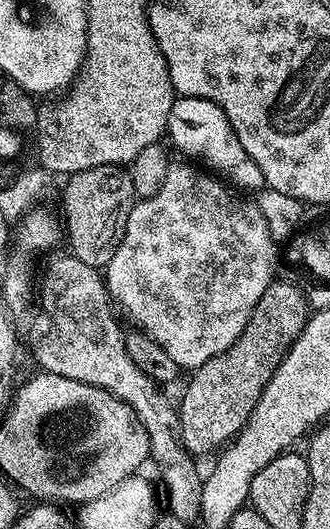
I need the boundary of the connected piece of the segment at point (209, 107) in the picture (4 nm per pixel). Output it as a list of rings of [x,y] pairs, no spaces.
[[[176,98],[175,102],[171,104],[167,122],[167,135],[172,143],[170,146],[172,148],[175,146],[183,154],[180,156],[186,157],[204,168],[207,168],[210,163],[215,163],[215,169],[216,167],[243,167],[243,175],[239,175],[239,171],[235,171],[235,175],[231,175],[227,183],[236,188],[244,187],[244,189],[239,188],[244,192],[264,190],[263,174],[261,169],[257,169],[257,161],[253,161],[253,157],[249,157],[249,153],[245,153],[241,141],[231,143],[231,135],[227,135],[229,121],[221,108],[215,111],[216,108],[216,103],[208,99]]]

